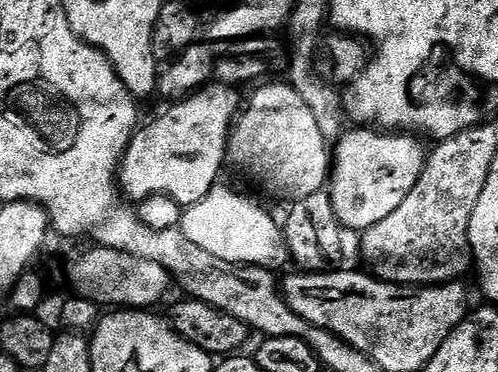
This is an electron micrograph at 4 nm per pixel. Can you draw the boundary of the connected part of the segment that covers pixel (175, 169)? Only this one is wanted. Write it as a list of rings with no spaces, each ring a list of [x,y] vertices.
[[[210,82],[185,98],[171,103],[171,108],[160,113],[151,124],[143,123],[135,131],[130,145],[126,147],[126,155],[122,157],[116,177],[121,195],[127,201],[137,202],[149,196],[164,194],[183,206],[200,202],[200,198],[208,195],[215,184],[219,183],[221,176],[218,175],[222,172],[222,163],[226,164],[228,160],[227,144],[230,141],[231,129],[244,104],[244,96],[238,92],[241,91],[235,90],[231,85]]]

